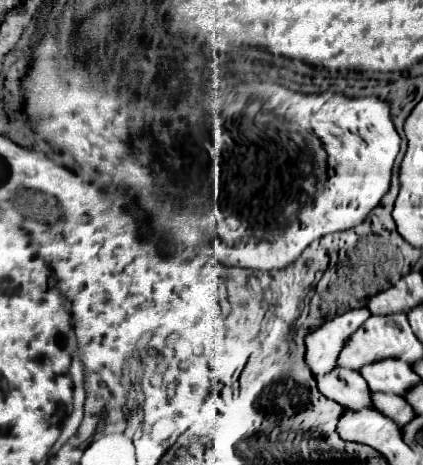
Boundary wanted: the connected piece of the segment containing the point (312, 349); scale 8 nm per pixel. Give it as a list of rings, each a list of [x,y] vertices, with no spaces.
[[[353,308],[325,320],[319,328],[311,330],[305,336],[305,362],[311,372],[329,372],[329,368],[337,366],[337,352],[341,352],[341,344],[345,344],[345,336],[353,332],[353,328],[361,326],[361,320],[369,318],[367,308]]]

